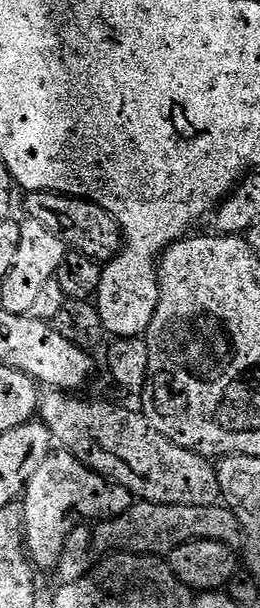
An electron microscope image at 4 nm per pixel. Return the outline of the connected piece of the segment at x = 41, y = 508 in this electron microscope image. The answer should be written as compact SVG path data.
M52 451L41 462L37 474L29 478L21 497L27 555L36 569L54 569L63 553L69 533L83 522L102 522L124 516L131 510L133 497L128 488L122 488L99 472L87 468L72 452Z

